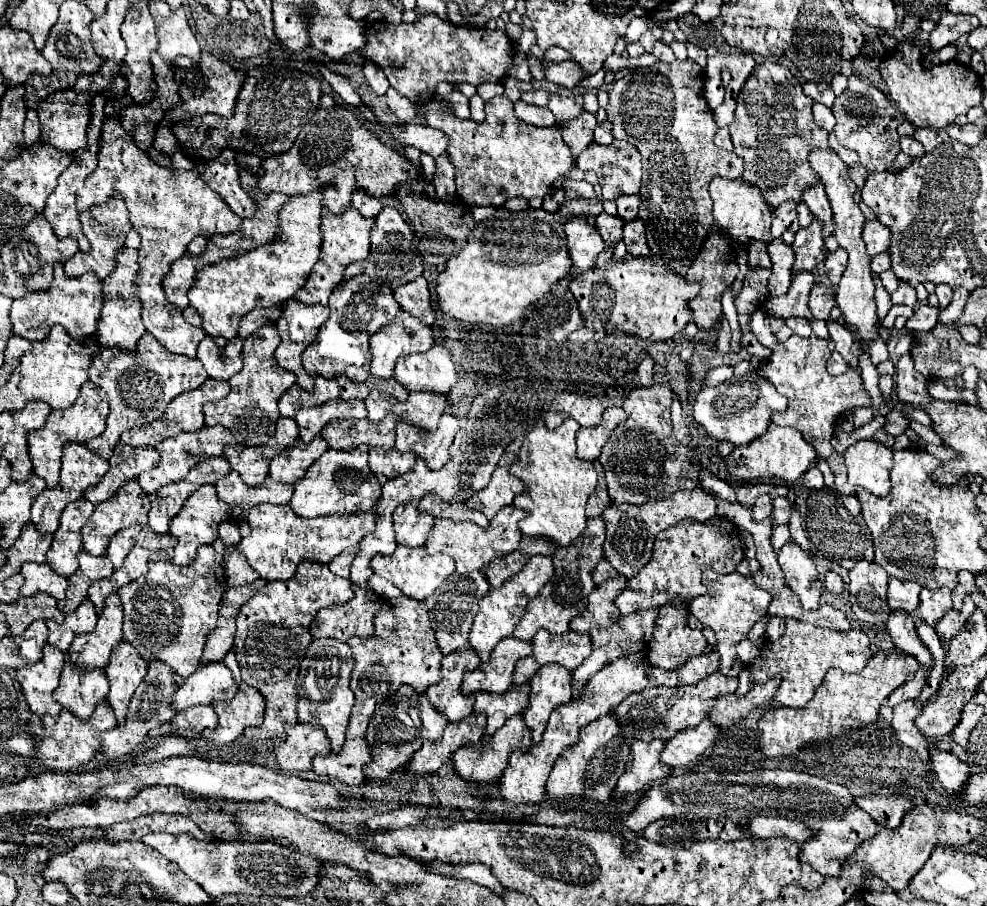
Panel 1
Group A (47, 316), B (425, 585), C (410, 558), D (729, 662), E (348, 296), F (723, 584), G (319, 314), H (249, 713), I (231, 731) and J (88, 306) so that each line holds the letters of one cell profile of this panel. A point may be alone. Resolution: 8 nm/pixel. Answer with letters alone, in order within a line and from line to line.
A J
B C
D F
E
G
H I

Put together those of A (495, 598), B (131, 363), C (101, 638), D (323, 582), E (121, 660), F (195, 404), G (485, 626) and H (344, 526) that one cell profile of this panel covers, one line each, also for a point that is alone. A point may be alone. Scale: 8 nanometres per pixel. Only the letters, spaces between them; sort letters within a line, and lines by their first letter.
A G
B
C
D
E
F
H

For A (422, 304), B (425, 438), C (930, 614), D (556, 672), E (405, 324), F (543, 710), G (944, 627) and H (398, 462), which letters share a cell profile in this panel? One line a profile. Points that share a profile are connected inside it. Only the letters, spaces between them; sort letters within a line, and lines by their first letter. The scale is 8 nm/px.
A
B
C
D F
E
G
H

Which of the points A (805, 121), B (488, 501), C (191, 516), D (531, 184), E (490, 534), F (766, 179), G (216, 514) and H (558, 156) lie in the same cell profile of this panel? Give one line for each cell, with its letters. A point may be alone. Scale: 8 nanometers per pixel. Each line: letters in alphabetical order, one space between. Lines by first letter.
A F
B
C G
D H
E

